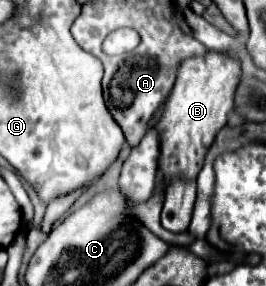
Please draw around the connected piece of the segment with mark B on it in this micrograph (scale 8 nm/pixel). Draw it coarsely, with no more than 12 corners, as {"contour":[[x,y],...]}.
{"contour":[[240,60],[180,62],[156,124],[160,172],[198,176],[226,126]]}

